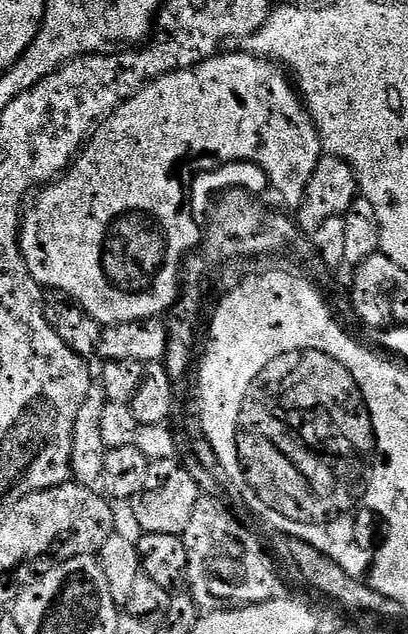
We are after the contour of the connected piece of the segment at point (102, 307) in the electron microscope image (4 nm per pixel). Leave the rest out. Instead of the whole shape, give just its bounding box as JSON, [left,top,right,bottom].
[19,52,325,328]

